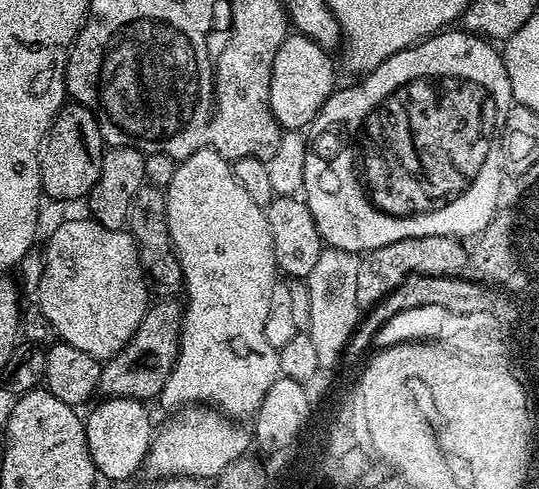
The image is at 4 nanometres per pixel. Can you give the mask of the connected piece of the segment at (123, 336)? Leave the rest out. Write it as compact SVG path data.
M85 218L70 219L51 233L46 264L38 279L36 306L48 317L61 342L105 361L120 353L136 333L152 302L151 288L129 230L108 229L93 218Z

